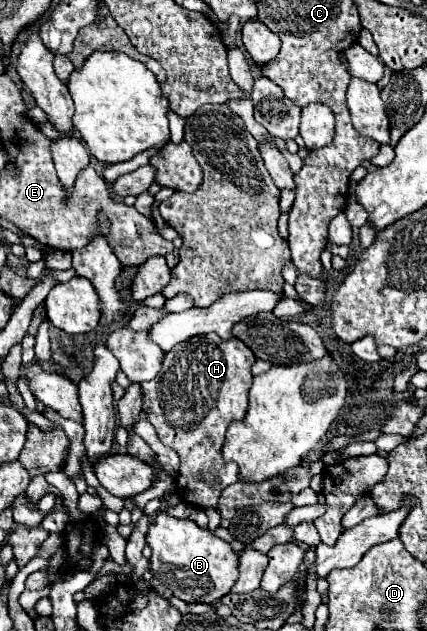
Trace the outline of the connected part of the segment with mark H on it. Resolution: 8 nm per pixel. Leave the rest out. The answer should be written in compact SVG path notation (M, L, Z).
M205 334L205 336L193 336L181 344L177 344L173 350L167 352L167 358L163 362L161 372L141 384L143 392L143 410L147 412L147 420L153 424L157 430L159 440L173 448L179 454L181 468L179 468L179 482L183 488L187 488L187 494L181 494L187 504L197 506L197 508L215 508L217 510L217 500L221 492L233 484L239 482L239 467L235 462L225 462L223 460L223 438L231 422L243 420L247 406L249 406L249 388L251 388L251 366L255 362L253 352L237 340L221 340L217 334Z

